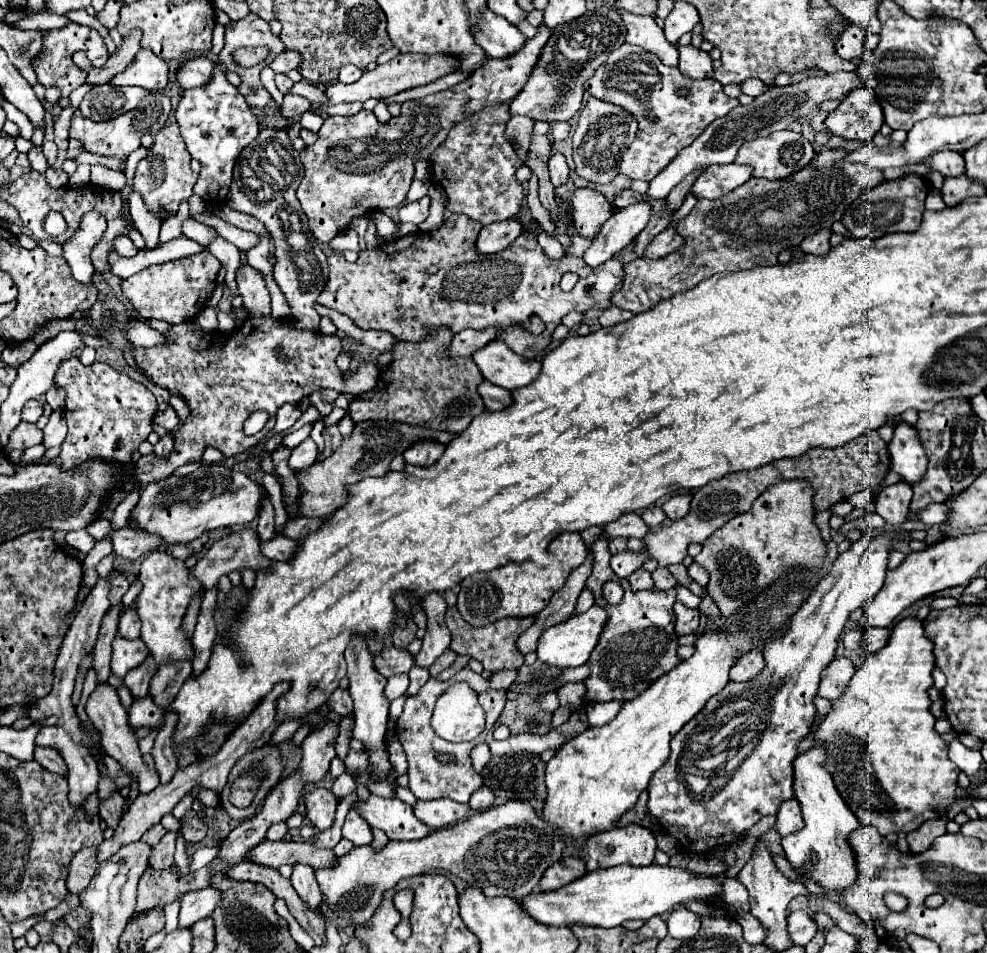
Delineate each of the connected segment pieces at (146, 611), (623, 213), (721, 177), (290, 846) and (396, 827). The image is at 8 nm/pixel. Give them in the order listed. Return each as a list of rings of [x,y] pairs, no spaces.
[[[153,550],[145,556],[139,570],[139,580],[143,584],[141,594],[135,600],[137,616],[141,618],[141,640],[147,644],[149,652],[155,656],[157,664],[167,660],[193,658],[193,644],[187,642],[187,636],[181,632],[181,618],[189,606],[189,600],[203,586],[189,574],[189,568],[165,550]]]
[[[639,200],[633,206],[627,206],[615,212],[603,226],[591,248],[585,252],[583,260],[589,266],[599,266],[621,252],[627,244],[635,240],[635,236],[647,226],[651,218],[651,202]]]
[[[735,162],[725,166],[709,166],[697,178],[697,182],[693,182],[691,194],[695,194],[695,198],[699,200],[701,198],[715,200],[729,194],[749,178],[751,178],[751,166],[739,166]]]
[[[265,840],[261,846],[253,846],[249,854],[245,854],[247,862],[257,862],[257,866],[267,866],[267,868],[279,868],[281,864],[293,864],[293,862],[303,862],[317,868],[327,868],[333,864],[337,858],[333,850],[319,850],[311,842],[271,842]]]
[[[371,796],[365,804],[355,802],[353,808],[369,822],[369,826],[381,828],[389,840],[419,840],[433,832],[425,822],[417,820],[413,808],[399,798]]]

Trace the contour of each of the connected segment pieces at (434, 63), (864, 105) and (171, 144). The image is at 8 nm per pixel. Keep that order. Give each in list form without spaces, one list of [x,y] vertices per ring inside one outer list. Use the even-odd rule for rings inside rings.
[[[399,54],[397,58],[393,58],[387,64],[379,64],[373,70],[363,72],[363,76],[353,82],[353,84],[329,84],[325,88],[325,96],[327,102],[325,104],[341,104],[341,102],[365,102],[369,98],[381,100],[381,98],[389,98],[393,94],[399,94],[403,90],[411,90],[429,82],[435,82],[437,78],[451,74],[457,68],[457,60],[451,56],[443,56],[443,54],[435,54],[435,56],[425,56],[425,54]]]
[[[859,86],[849,92],[847,98],[841,100],[839,108],[827,116],[825,126],[829,134],[865,144],[879,132],[883,122],[883,110],[871,90],[867,86]]]
[[[167,124],[155,136],[155,144],[151,152],[137,164],[133,190],[143,196],[149,212],[159,220],[167,220],[179,212],[181,200],[189,200],[193,196],[193,186],[197,182],[197,174],[189,168],[191,155],[189,154],[177,124]]]

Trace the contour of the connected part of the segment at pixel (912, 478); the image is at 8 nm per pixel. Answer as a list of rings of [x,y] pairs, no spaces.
[[[897,422],[893,438],[889,442],[891,468],[909,484],[915,484],[923,478],[927,470],[927,452],[919,440],[915,426],[907,422]]]

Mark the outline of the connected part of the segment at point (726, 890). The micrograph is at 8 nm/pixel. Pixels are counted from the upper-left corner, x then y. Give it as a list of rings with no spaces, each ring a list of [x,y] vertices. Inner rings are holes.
[[[725,876],[725,882],[721,882],[721,894],[723,894],[723,900],[729,906],[733,906],[735,910],[749,912],[749,896],[747,896],[747,890],[745,890],[745,886],[737,878]]]

